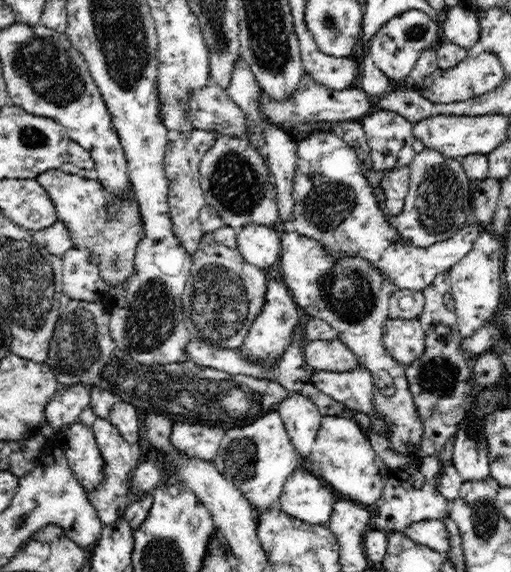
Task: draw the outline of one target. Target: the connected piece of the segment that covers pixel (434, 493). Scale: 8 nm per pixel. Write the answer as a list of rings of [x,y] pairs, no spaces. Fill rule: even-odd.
[[[413,466],[407,470],[395,470],[393,476],[388,478],[380,499],[367,506],[367,510],[372,516],[371,528],[388,534],[392,531],[403,532],[407,526],[422,520],[444,521],[449,518],[447,503],[448,500],[442,497],[417,466]]]

